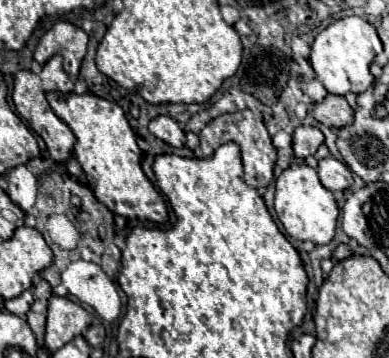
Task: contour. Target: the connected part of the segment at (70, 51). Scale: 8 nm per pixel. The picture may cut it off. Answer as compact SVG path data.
M59 21L41 37L33 57L39 65L45 65L53 55L61 55L65 59L67 75L75 79L79 75L85 53L87 53L87 33L67 21Z

